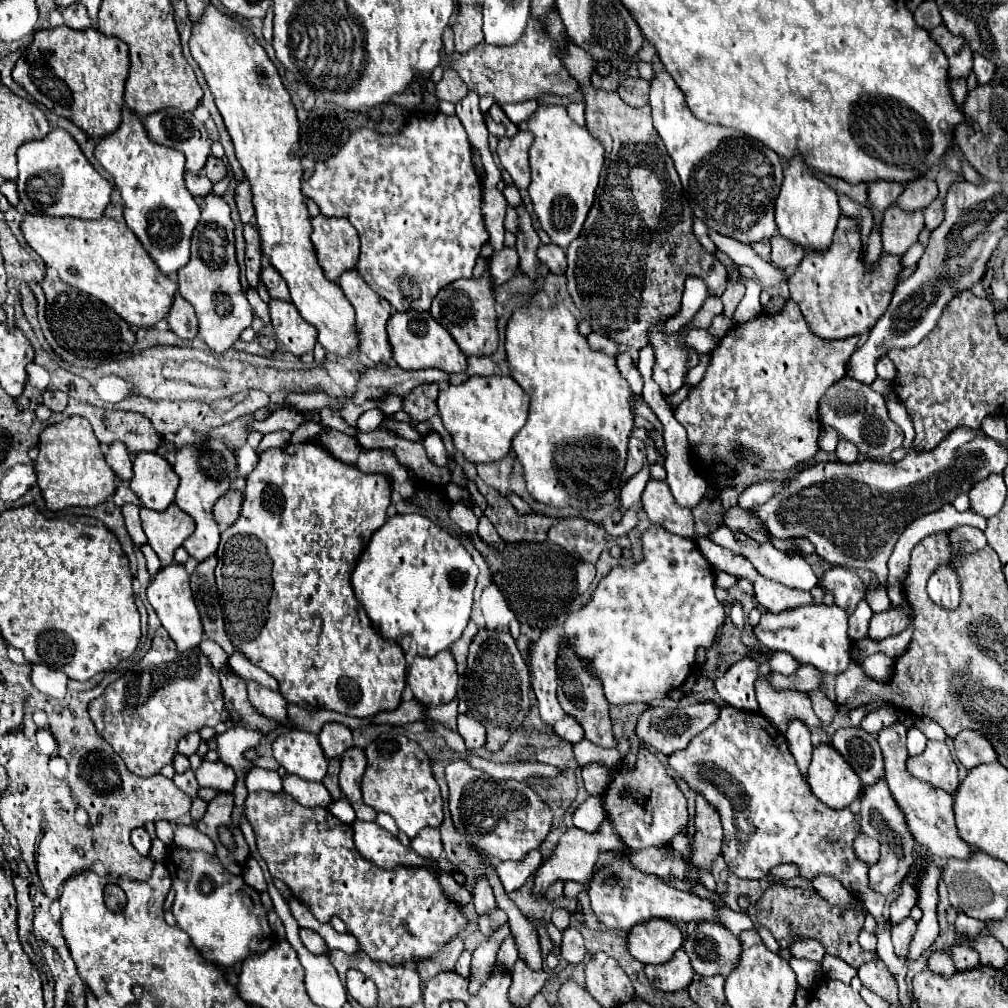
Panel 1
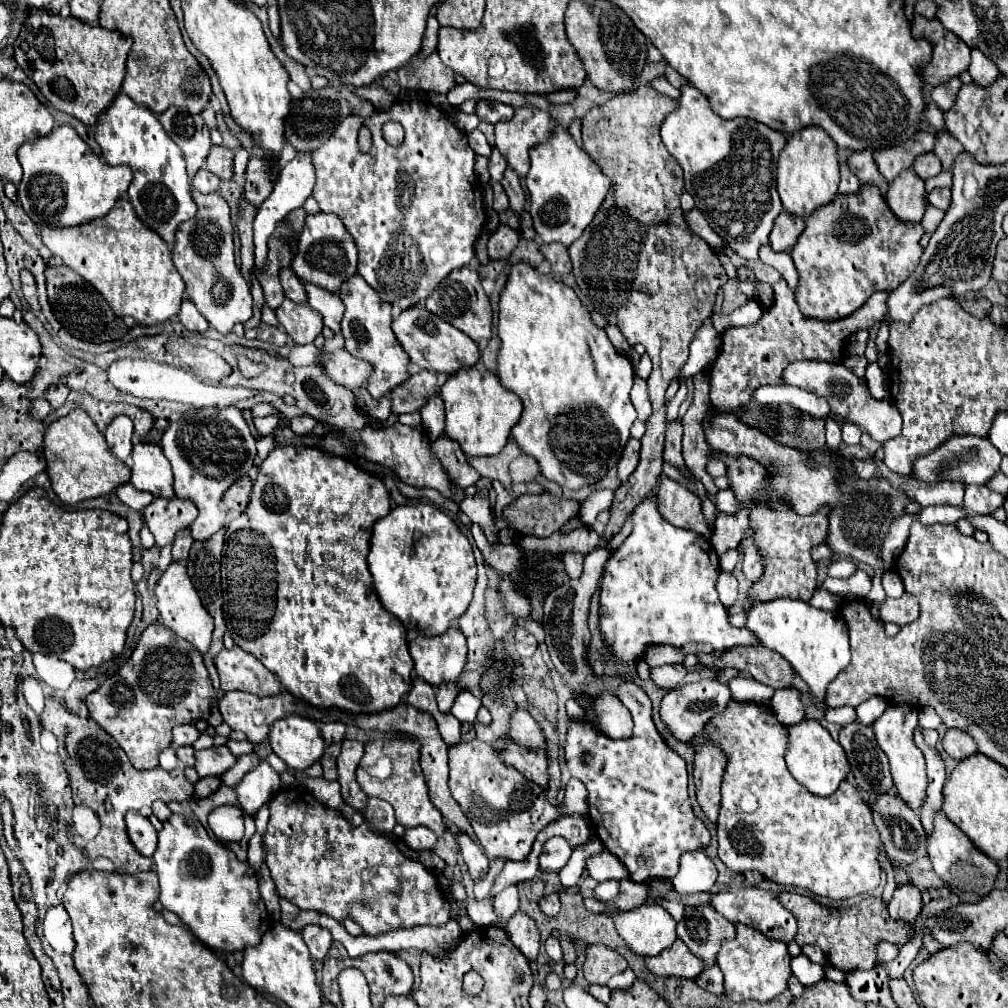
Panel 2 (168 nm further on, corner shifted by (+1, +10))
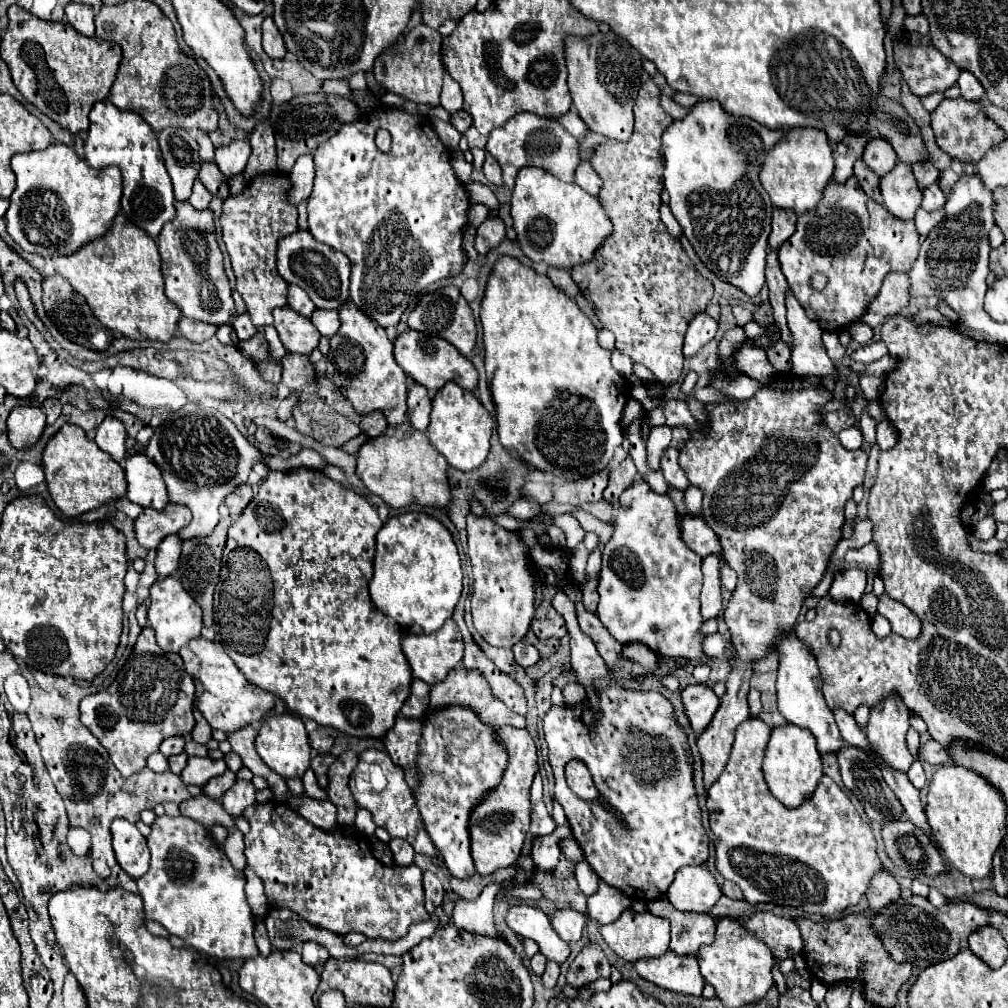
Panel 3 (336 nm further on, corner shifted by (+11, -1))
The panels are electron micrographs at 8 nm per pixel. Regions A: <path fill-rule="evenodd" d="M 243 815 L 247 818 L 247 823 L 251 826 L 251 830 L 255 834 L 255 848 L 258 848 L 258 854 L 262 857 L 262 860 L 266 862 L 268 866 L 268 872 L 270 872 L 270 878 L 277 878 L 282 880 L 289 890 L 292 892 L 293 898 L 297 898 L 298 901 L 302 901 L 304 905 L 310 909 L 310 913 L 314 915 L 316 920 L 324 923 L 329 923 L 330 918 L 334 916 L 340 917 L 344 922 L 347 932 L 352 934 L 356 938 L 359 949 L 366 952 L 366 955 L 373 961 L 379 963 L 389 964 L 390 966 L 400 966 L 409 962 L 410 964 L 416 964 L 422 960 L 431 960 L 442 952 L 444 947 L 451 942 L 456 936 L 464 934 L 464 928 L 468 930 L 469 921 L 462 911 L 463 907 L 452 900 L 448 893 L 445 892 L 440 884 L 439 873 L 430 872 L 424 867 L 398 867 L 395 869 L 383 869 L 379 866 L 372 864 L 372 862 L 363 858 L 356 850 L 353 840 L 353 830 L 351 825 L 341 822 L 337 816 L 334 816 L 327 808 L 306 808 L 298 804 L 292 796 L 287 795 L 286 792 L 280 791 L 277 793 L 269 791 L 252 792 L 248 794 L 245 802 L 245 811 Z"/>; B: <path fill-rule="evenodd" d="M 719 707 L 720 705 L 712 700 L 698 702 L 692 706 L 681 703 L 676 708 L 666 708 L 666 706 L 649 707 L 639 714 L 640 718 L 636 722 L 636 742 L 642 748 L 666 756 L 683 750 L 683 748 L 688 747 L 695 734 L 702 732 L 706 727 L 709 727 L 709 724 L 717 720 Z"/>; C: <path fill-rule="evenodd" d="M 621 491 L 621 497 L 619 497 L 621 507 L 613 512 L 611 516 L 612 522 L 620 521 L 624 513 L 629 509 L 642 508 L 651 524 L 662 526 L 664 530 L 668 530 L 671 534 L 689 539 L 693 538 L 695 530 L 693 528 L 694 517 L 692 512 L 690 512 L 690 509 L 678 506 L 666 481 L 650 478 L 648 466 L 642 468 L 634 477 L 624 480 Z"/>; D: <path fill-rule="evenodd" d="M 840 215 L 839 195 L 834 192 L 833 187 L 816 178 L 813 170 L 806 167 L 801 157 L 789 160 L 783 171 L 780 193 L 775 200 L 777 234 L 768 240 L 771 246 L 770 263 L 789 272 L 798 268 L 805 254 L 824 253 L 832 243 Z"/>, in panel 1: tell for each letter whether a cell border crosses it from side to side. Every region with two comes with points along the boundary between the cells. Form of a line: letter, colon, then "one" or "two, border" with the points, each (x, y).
A: one
B: one
C: two, border (650, 478), (641, 491), (640, 507)
D: two, border (777, 233), (787, 241), (800, 246), (806, 253)

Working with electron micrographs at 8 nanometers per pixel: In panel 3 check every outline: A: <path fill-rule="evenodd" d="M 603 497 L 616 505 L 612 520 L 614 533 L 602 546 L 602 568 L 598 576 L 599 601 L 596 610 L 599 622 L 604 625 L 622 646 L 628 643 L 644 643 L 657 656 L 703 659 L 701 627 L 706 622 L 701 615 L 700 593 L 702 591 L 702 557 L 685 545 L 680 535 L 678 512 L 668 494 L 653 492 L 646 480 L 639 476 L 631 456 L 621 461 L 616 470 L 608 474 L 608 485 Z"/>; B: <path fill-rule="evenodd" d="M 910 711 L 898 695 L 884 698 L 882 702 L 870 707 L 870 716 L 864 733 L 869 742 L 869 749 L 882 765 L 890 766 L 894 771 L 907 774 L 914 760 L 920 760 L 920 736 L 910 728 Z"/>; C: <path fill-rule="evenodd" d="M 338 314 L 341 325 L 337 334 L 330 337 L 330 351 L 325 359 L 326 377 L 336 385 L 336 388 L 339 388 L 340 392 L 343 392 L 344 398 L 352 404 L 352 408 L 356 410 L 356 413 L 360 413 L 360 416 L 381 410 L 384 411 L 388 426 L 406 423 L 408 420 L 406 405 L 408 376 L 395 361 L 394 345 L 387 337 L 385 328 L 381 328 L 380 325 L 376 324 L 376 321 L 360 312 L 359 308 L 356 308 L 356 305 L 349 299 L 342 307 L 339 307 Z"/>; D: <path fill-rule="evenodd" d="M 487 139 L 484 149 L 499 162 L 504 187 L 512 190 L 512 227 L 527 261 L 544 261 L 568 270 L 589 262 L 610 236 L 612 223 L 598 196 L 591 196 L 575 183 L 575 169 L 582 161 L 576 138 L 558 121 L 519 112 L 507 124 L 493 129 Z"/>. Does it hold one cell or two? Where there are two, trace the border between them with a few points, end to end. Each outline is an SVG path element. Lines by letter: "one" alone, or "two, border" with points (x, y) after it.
A: two, border (638, 475), (618, 497), (616, 505)
B: two, border (910, 728), (906, 731), (905, 743), (914, 759)
C: one
D: two, border (574, 182), (560, 180), (546, 168), (525, 165), (516, 173), (512, 190)

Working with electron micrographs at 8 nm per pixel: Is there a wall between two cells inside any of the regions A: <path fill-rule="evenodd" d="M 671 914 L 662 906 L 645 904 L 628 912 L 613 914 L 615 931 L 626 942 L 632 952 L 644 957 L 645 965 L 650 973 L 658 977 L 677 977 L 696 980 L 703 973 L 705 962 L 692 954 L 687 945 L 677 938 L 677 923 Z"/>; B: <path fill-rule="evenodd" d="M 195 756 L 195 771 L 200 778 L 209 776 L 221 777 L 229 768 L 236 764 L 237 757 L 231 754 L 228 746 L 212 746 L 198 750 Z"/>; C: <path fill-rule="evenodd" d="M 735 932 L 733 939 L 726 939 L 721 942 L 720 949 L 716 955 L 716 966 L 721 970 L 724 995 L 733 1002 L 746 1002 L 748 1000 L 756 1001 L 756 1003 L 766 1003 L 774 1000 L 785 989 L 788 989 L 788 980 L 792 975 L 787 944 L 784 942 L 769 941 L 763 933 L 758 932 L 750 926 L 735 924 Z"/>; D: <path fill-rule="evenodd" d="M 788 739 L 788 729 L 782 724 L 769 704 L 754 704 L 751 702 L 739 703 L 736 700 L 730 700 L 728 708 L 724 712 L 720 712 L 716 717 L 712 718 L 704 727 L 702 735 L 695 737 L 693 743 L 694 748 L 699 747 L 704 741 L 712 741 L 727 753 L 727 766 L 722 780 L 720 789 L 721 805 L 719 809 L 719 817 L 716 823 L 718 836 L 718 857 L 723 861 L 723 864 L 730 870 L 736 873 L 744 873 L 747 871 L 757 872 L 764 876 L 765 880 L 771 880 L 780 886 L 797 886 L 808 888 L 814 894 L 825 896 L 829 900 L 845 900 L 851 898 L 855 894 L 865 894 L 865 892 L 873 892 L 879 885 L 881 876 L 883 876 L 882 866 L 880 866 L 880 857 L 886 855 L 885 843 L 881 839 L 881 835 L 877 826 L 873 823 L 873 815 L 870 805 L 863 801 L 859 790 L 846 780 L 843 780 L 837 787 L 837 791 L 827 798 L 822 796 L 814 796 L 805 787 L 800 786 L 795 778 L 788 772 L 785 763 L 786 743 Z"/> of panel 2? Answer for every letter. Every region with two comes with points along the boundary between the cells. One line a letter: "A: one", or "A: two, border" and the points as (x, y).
A: two, border (677, 938), (668, 948), (655, 955), (644, 957)
B: one
C: one
D: one

